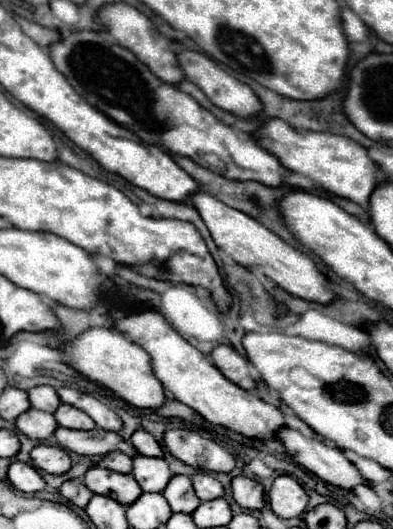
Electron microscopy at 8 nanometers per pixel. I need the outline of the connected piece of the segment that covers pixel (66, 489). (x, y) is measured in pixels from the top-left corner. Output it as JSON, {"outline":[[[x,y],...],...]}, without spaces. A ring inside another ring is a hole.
{"outline":[[[69,479],[69,481],[65,481],[65,483],[61,485],[59,493],[61,493],[67,501],[71,501],[73,505],[77,505],[77,507],[85,507],[85,505],[89,503],[91,495],[93,495],[93,493],[85,487],[85,483],[83,483],[81,479]]]}

